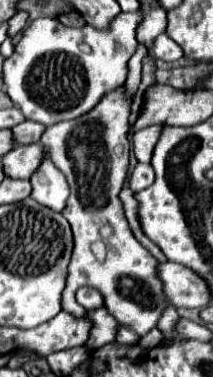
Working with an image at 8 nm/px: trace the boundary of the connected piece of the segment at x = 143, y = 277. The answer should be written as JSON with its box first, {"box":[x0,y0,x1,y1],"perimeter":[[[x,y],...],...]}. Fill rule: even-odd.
{"box":[41,88,169,336],"perimeter":[[[119,88],[115,90],[115,94],[107,94],[107,98],[103,98],[103,102],[95,106],[95,110],[91,110],[91,114],[83,114],[83,118],[49,126],[41,136],[41,144],[49,148],[51,160],[67,176],[71,188],[67,206],[63,208],[63,216],[71,224],[75,246],[68,265],[65,290],[61,296],[63,310],[75,316],[85,314],[83,306],[75,300],[75,290],[81,286],[93,286],[100,291],[105,308],[117,322],[131,326],[139,336],[145,336],[151,328],[157,326],[163,308],[169,304],[163,298],[161,282],[157,278],[157,260],[139,242],[135,242],[135,236],[131,234],[127,220],[123,218],[123,206],[119,202],[119,190],[123,188],[123,180],[129,170],[129,106],[131,102],[127,100],[123,88]]]}

